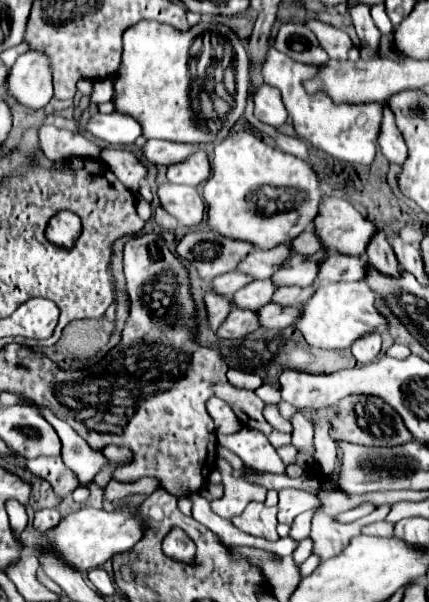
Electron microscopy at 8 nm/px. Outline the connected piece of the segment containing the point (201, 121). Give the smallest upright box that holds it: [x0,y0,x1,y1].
[115,20,247,144]

